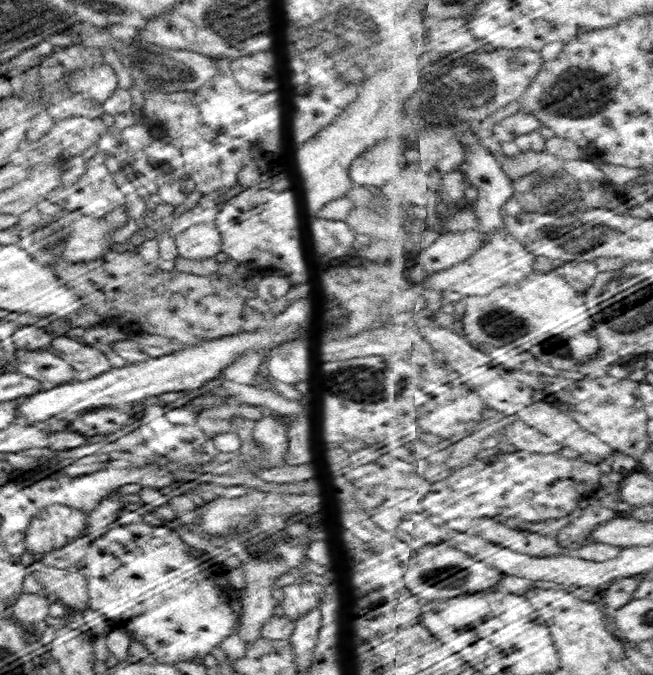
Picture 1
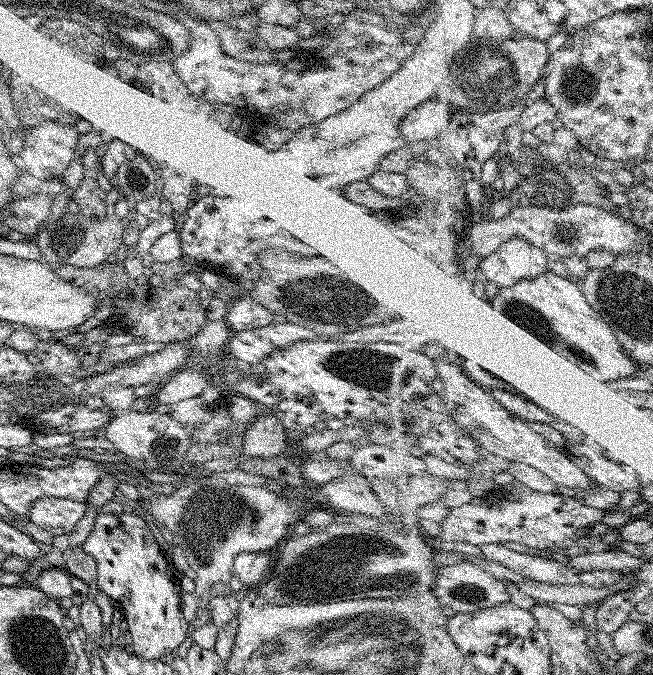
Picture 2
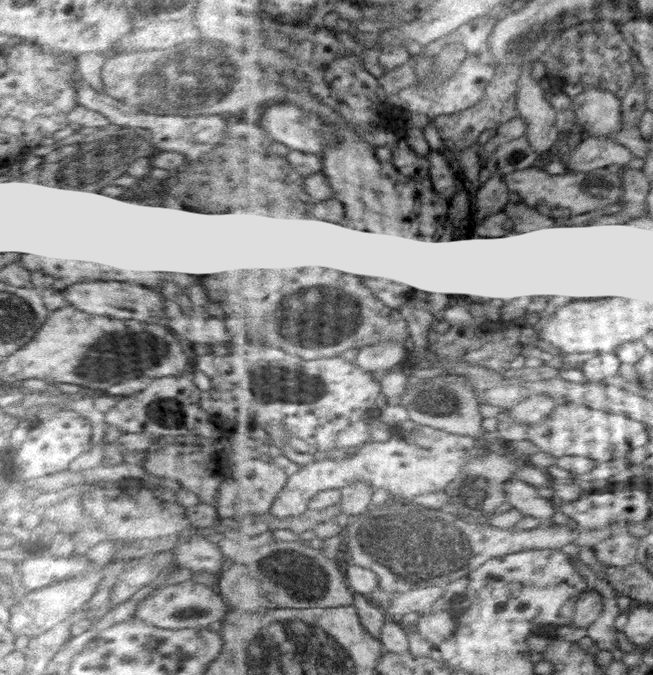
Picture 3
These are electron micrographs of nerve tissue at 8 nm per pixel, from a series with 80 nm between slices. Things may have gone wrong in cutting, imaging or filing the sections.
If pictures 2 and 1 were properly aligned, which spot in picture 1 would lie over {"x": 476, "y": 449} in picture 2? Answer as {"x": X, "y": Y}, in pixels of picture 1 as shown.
{"x": 474, "y": 414}

